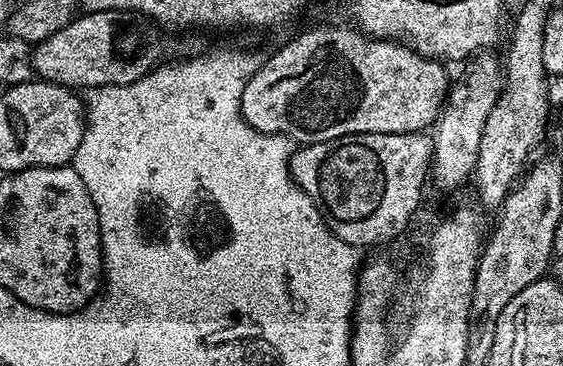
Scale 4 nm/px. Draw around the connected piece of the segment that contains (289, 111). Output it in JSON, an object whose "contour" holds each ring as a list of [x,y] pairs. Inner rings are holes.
{"contour":[[[322,24],[319,28],[310,28],[299,36],[294,36],[279,52],[271,54],[267,60],[259,63],[258,69],[244,86],[242,95],[242,117],[256,130],[269,136],[287,136],[295,145],[305,146],[328,142],[332,138],[340,138],[348,134],[404,134],[405,132],[421,132],[429,129],[437,121],[448,100],[448,79],[446,72],[437,59],[422,56],[413,48],[398,43],[397,40],[376,40],[363,34],[357,27],[341,28],[338,24]]]}

